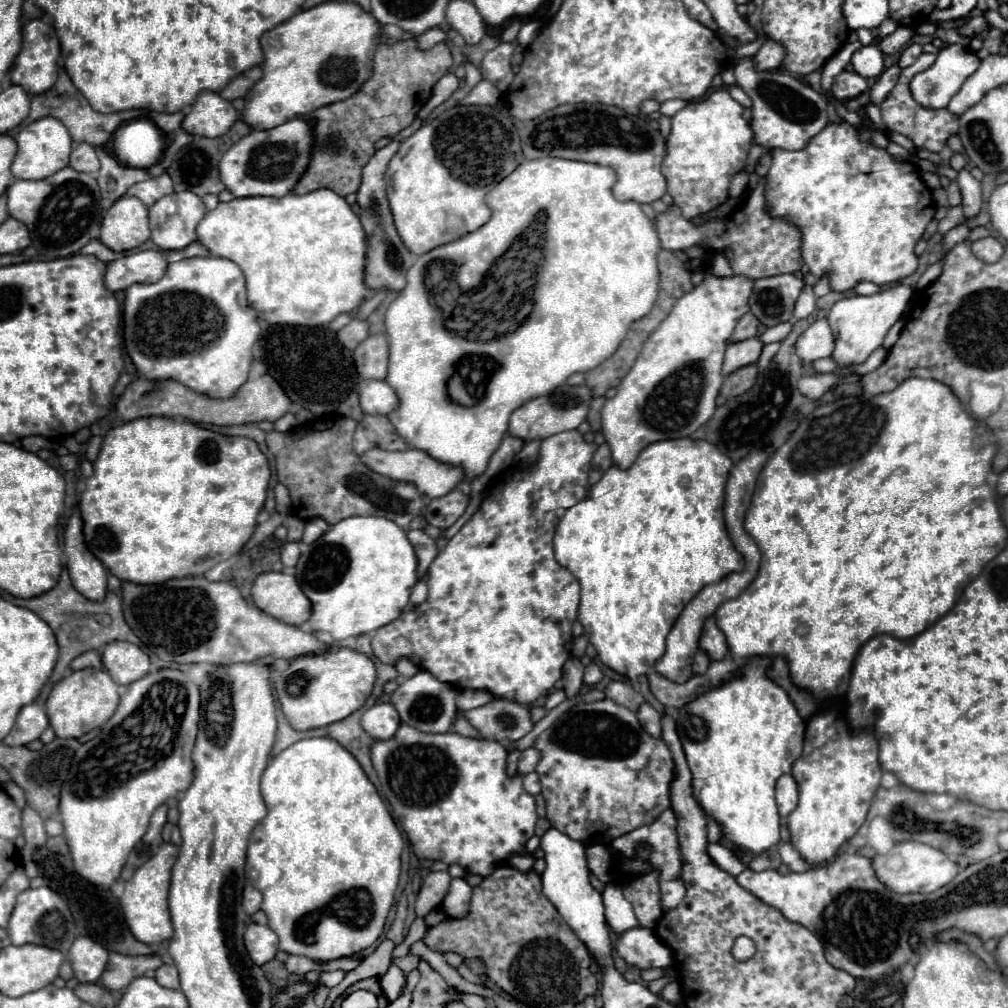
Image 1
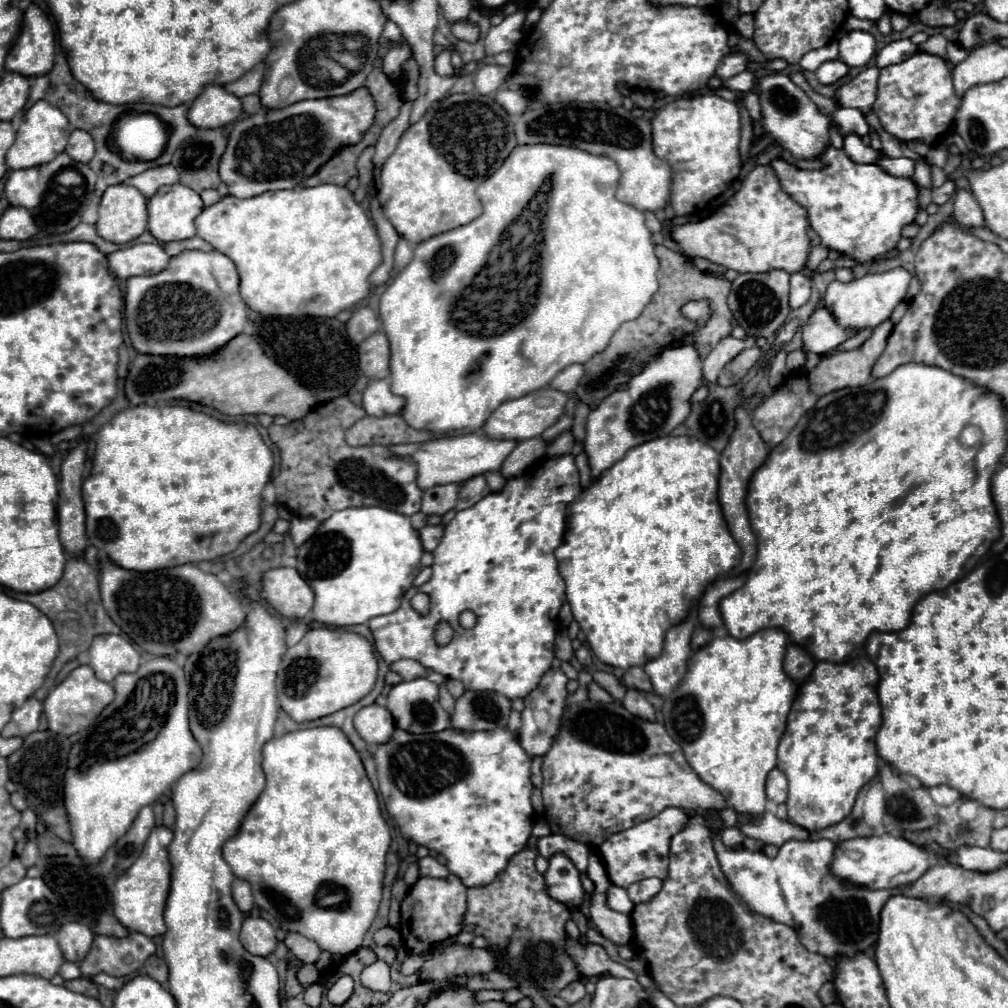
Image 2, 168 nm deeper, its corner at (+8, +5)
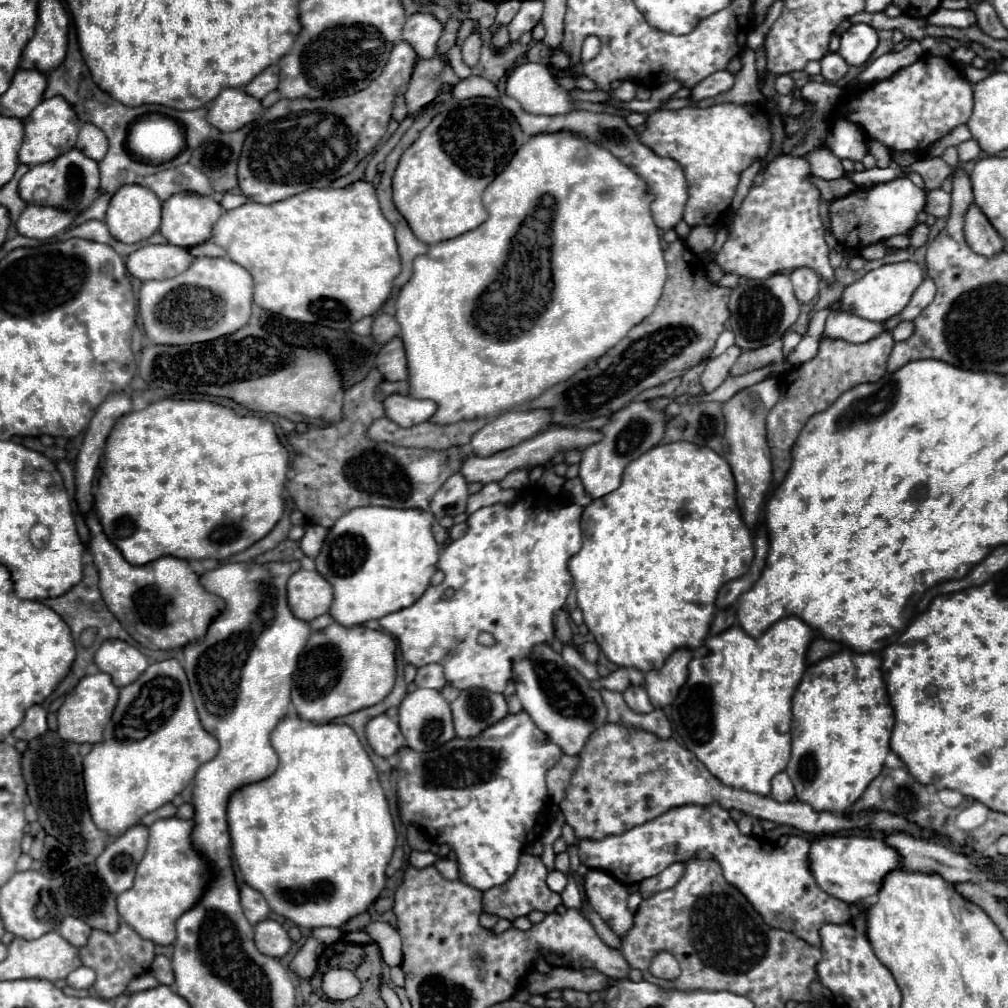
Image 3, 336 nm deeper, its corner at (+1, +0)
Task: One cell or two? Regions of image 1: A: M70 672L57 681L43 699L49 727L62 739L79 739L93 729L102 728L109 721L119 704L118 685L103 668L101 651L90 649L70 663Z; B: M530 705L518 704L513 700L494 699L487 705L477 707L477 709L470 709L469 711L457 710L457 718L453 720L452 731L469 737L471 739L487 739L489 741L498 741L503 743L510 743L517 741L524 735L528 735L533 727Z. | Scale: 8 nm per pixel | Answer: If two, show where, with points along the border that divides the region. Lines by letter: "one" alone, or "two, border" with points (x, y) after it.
A: two, border (102, 668), (86, 667), (70, 671)
B: two, border (457, 718), (465, 718), (483, 737)

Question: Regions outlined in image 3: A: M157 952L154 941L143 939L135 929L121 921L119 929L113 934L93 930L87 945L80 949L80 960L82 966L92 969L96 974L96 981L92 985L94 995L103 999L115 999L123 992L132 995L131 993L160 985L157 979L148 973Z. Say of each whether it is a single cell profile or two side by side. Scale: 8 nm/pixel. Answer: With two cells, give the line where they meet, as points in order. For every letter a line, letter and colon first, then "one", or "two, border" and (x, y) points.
A: two, border (147, 972), (136, 975), (126, 985), (124, 991)

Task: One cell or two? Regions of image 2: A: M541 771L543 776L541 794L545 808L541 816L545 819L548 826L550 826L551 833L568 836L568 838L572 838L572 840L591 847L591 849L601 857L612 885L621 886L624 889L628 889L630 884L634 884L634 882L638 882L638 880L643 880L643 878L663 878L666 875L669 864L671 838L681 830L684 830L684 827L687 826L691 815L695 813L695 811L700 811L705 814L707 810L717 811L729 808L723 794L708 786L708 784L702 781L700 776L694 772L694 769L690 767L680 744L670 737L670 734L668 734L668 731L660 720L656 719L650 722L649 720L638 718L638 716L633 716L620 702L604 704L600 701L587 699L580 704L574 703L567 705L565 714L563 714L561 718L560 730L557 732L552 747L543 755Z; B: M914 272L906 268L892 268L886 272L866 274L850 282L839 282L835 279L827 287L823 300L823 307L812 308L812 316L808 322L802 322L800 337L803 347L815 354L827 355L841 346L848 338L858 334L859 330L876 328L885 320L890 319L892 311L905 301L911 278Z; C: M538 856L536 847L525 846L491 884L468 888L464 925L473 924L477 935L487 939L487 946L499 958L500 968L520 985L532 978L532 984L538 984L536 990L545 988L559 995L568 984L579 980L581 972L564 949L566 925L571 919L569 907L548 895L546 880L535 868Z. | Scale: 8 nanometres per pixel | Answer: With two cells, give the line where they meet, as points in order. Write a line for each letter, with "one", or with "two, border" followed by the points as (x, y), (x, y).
A: two, border (691, 814), (681, 807), (665, 807), (644, 821), (612, 833), (594, 850)
B: two, border (824, 306), (842, 325), (853, 326), (858, 331)
C: one

